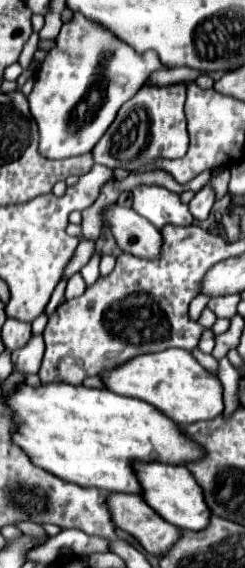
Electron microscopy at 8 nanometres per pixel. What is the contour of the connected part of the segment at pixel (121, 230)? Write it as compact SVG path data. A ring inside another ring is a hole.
M114 203L104 211L104 219L122 251L148 259L158 257L162 247L162 235L134 209Z

